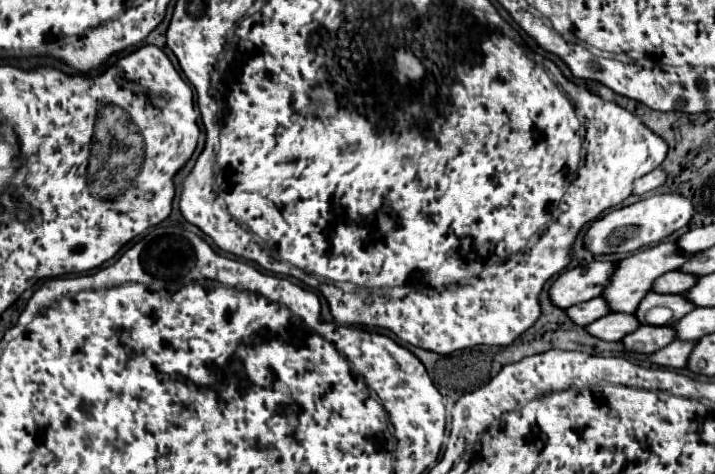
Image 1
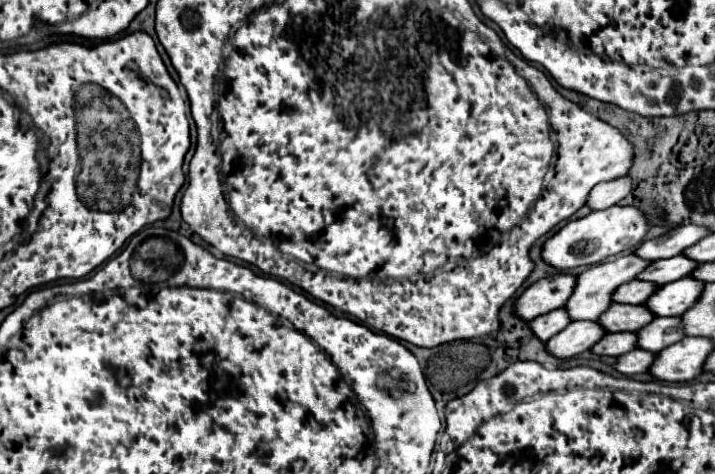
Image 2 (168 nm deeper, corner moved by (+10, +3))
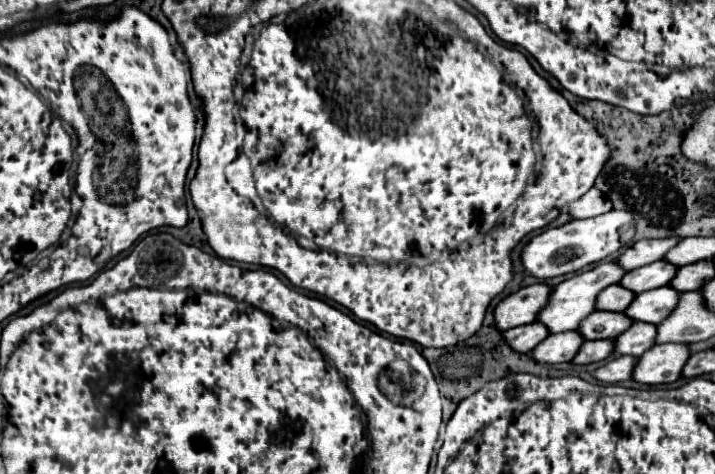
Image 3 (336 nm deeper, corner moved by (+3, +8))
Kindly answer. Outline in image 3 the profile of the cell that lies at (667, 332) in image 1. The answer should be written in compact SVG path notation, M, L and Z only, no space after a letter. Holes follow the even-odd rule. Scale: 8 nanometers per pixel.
M594 339L594 341L586 341L584 347L578 351L574 363L594 363L594 361L602 361L606 357L610 357L614 353L614 339Z

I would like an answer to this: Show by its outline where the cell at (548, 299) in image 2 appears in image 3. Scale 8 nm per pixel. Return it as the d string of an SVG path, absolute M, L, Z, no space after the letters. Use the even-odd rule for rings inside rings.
M534 283L518 289L516 293L502 299L494 311L496 325L502 331L526 325L538 319L538 313L548 305L548 295L554 287L548 283Z

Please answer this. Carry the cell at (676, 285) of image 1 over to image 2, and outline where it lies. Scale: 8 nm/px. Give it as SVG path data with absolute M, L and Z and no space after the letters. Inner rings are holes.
M631 280L631 282L621 284L621 288L617 288L617 292L613 292L613 302L615 304L643 304L645 298L651 296L653 290L657 290L655 284Z

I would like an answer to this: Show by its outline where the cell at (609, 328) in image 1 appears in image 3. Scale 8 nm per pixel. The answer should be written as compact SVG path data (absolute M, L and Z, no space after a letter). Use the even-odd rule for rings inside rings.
M562 331L546 337L538 347L532 349L532 355L540 359L540 363L564 363L572 361L580 347L584 345L584 335L580 331Z

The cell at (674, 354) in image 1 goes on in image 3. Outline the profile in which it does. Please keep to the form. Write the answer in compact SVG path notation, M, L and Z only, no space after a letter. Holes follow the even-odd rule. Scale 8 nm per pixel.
M632 355L614 357L606 365L602 365L600 369L596 369L594 371L594 377L598 381L604 381L604 383L620 383L620 381L626 381L626 379L632 377L632 371L636 367L636 361L638 361L638 357L632 357Z

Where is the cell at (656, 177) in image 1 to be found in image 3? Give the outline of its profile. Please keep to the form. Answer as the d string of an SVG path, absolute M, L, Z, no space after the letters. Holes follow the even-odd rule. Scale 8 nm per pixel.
M592 187L586 195L582 195L580 199L576 199L574 203L570 203L566 207L566 211L574 217L574 219L584 219L584 217L596 217L602 215L606 211L612 209L612 201L596 187Z

